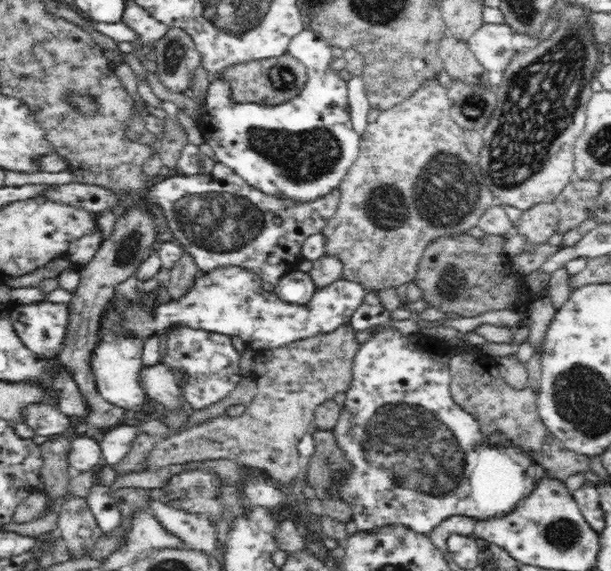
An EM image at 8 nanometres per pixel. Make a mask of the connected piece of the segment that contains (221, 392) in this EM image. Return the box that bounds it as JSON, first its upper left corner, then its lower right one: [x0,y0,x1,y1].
[164,324,242,409]

